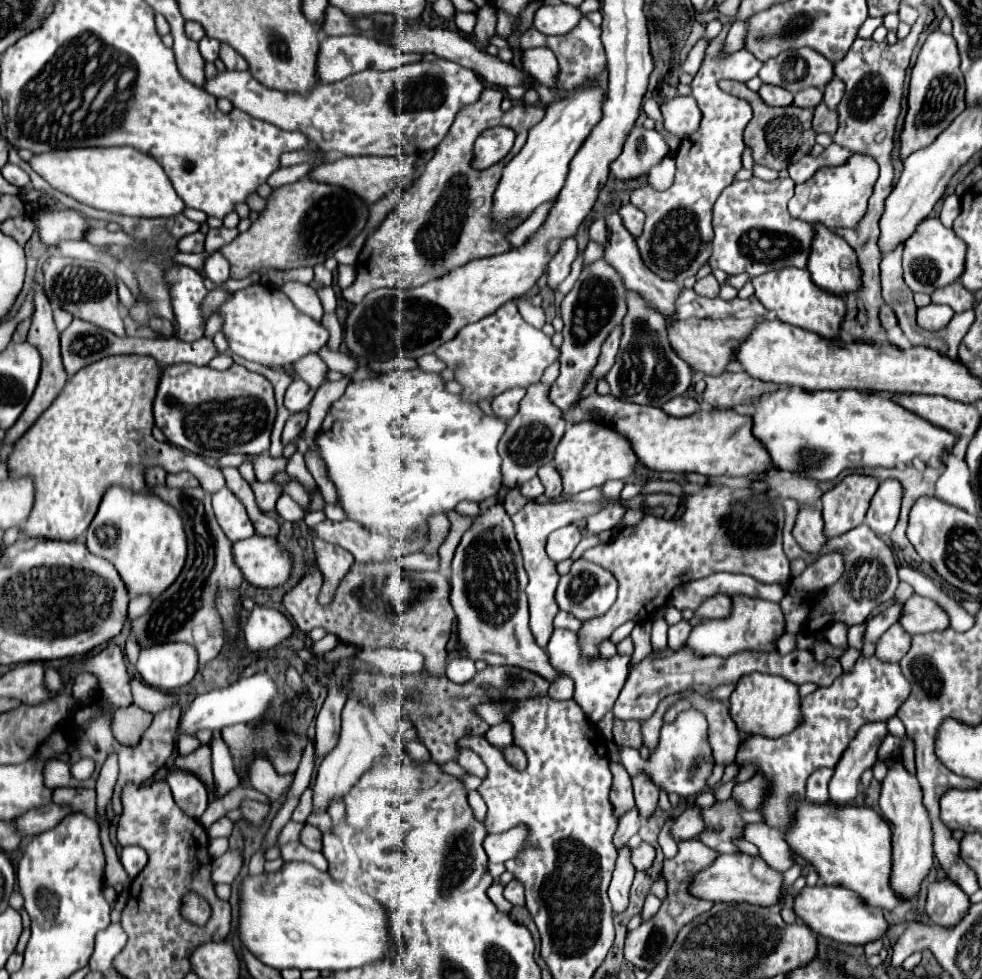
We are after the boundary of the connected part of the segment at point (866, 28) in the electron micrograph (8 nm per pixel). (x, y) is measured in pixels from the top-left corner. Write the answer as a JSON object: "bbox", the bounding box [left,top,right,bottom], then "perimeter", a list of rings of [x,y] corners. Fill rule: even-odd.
{"bbox":[860,17,882,37],"perimeter":[[[868,17],[866,21],[864,21],[864,25],[860,27],[860,37],[872,37],[872,33],[876,31],[876,27],[880,27],[882,25],[882,19],[880,17],[876,17],[876,19],[872,19],[872,17]]]}

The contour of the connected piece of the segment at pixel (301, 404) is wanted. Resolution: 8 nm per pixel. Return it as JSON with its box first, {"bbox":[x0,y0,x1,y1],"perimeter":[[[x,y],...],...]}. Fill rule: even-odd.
{"bbox":[284,379,314,413],"perimeter":[[[294,379],[296,383],[292,383],[284,395],[284,407],[290,411],[290,413],[300,413],[300,411],[306,411],[312,397],[314,397],[314,389],[300,381],[300,379]]]}

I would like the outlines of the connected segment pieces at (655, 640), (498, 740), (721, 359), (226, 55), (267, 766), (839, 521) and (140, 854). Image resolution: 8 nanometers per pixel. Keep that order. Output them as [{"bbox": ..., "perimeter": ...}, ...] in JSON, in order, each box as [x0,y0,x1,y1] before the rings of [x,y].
[{"bbox":[652,617,668,649],"perimeter":[[[663,617],[656,618],[652,622],[652,647],[654,649],[664,649],[666,645],[666,631],[668,631],[668,623]]]},{"bbox":[484,723,512,749],"perimeter":[[[498,723],[498,725],[490,727],[484,737],[486,737],[488,743],[492,743],[496,749],[506,749],[506,747],[512,745],[512,729],[510,729],[508,723]]]},{"bbox":[668,317,762,375],"perimeter":[[[690,317],[684,321],[674,321],[668,327],[668,337],[674,347],[674,351],[694,369],[704,375],[720,375],[728,369],[728,365],[736,359],[736,347],[748,339],[750,331],[756,329],[756,325],[762,323],[760,317],[726,317],[726,319],[698,319]]]},{"bbox":[220,43,248,71],"perimeter":[[[226,43],[220,45],[220,59],[226,65],[226,69],[234,69],[234,71],[246,71],[248,69],[246,59]]]},{"bbox":[248,759,294,803],"perimeter":[[[256,759],[250,765],[248,781],[256,791],[264,793],[272,803],[272,801],[280,799],[290,789],[290,785],[294,781],[294,775],[280,775],[280,773],[276,773],[276,769],[272,767],[270,761]]]},{"bbox":[822,475,878,537],"perimeter":[[[846,475],[836,487],[822,495],[824,535],[836,537],[858,527],[868,511],[868,503],[878,489],[878,481],[866,475]]]},{"bbox":[120,845,148,879],"perimeter":[[[130,845],[130,847],[124,847],[124,849],[120,851],[120,861],[122,861],[126,873],[134,879],[134,877],[146,867],[148,855],[146,855],[146,851],[144,851],[142,847]]]}]

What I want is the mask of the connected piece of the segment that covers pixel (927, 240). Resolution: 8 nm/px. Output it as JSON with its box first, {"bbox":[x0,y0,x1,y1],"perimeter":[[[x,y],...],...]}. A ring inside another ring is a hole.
{"bbox":[902,217,966,293],"perimeter":[[[928,217],[916,225],[916,231],[904,243],[902,267],[904,267],[904,281],[912,291],[932,293],[938,287],[958,281],[964,271],[964,255],[966,243],[960,241],[952,229],[944,227],[938,217]]]}

